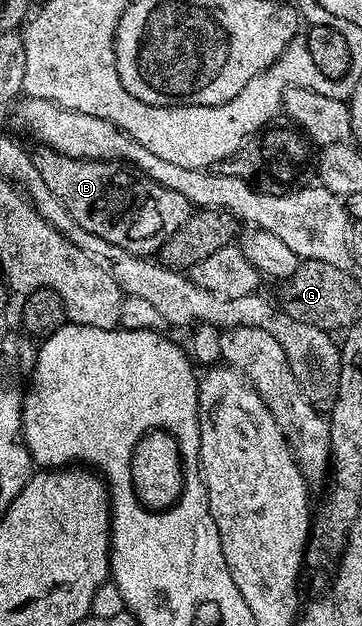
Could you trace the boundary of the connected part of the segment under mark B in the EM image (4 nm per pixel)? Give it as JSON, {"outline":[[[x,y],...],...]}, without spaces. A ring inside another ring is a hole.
{"outline":[[[42,144],[35,148],[31,150],[32,162],[38,167],[38,175],[42,175],[42,183],[62,199],[62,207],[70,211],[74,223],[126,251],[159,254],[160,248],[193,215],[194,207],[186,195],[162,187],[162,183],[156,183],[126,161],[87,161],[67,157]]]}

